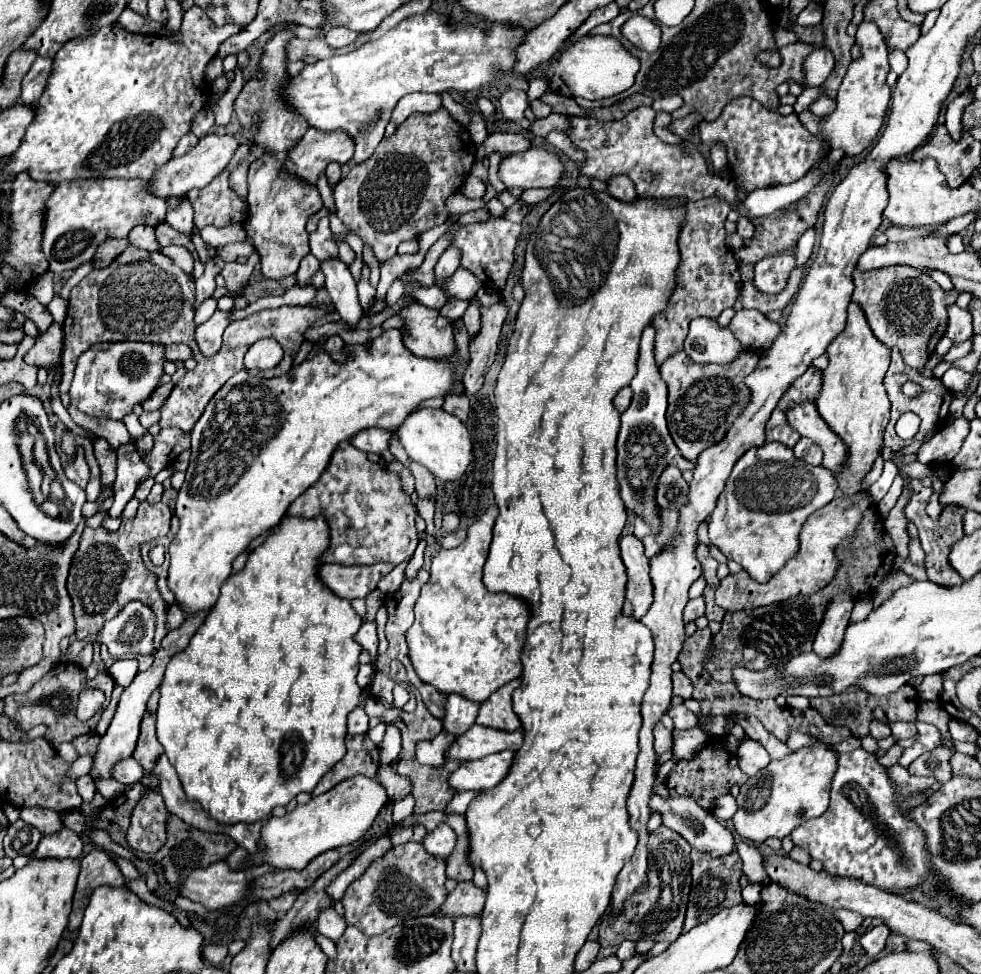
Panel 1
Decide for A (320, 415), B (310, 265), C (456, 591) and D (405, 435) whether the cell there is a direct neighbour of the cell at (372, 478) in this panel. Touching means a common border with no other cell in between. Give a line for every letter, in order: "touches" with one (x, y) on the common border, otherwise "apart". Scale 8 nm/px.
A: touches (319, 475)
B: apart
C: apart
D: apart

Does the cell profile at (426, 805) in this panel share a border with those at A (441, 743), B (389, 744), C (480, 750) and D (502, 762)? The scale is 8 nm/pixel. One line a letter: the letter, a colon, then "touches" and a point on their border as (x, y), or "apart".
A: touches (426, 764)
B: touches (400, 740)
C: touches (453, 759)
D: touches (449, 775)

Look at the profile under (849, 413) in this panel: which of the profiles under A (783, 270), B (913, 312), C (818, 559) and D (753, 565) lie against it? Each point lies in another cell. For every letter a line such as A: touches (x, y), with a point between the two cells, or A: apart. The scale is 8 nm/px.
A: apart
B: touches (868, 325)
C: touches (852, 496)
D: touches (836, 482)

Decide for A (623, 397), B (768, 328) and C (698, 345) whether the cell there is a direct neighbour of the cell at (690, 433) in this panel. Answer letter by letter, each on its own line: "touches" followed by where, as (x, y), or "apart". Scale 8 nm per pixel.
A: apart
B: touches (752, 350)
C: touches (710, 363)

